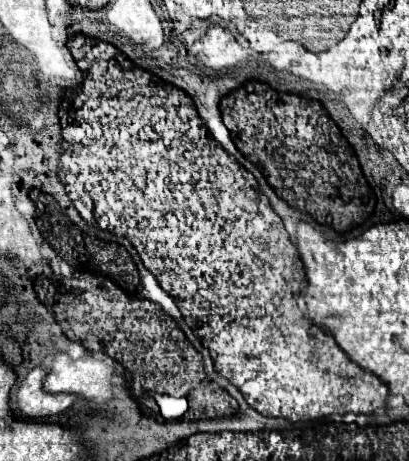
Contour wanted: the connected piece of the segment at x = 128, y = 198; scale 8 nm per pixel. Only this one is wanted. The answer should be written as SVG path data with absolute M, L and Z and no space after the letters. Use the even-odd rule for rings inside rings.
M81 34L71 36L67 42L73 58L77 60L77 66L83 72L83 86L75 92L75 94L67 94L63 98L63 106L61 106L61 126L63 126L63 138L65 138L65 154L61 156L61 166L59 166L59 180L63 182L73 206L77 208L77 212L81 214L81 218L99 230L107 230L111 234L117 236L125 236L133 248L137 250L137 254L141 256L143 264L147 270L153 272L153 276L157 278L157 282L161 284L161 288L177 302L185 322L189 324L189 328L193 330L193 334L201 340L201 344L209 350L215 370L225 376L233 386L239 388L239 392L245 396L247 404L251 408L255 408L257 412L261 412L263 416L277 416L277 418L285 418L289 422L303 422L303 420L313 420L313 418L323 418L323 416L331 416L331 414L375 414L375 410L385 408L387 400L389 400L389 386L385 382L381 382L375 374L361 370L353 360L349 360L349 356L337 346L335 338L325 332L321 326L315 326L309 318L305 318L301 314L301 310L297 308L297 298L305 286L305 270L303 270L303 262L297 254L297 248L291 244L281 218L273 212L273 208L269 206L267 196L263 196L259 192L259 184L255 180L255 176L251 172L247 172L237 160L233 160L223 148L221 144L209 134L207 126L203 124L203 120L199 118L193 100L179 88L159 80L157 76L135 68L131 64L131 60L117 50L115 46L95 40L95 38L85 38ZM347 396L349 402L341 402L341 398Z

